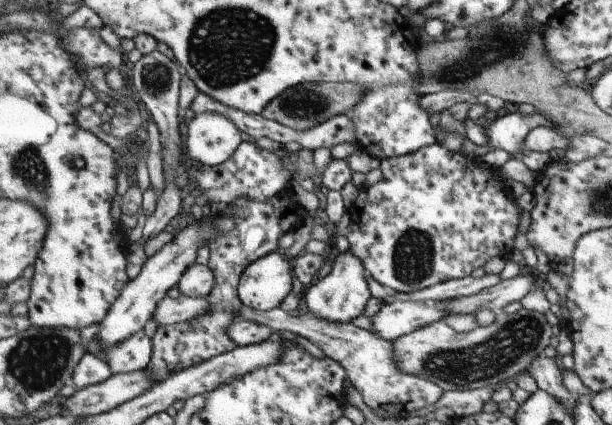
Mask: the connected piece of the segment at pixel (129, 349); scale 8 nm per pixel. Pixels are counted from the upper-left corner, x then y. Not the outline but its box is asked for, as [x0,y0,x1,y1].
[104,331,153,374]

